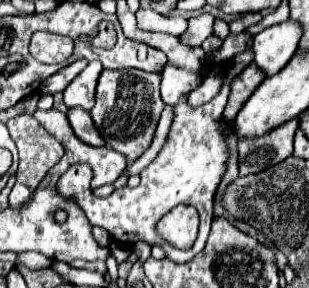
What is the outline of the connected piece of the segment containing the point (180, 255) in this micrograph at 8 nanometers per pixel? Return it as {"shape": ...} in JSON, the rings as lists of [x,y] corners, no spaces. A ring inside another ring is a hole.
{"shape":[[[247,48],[245,52],[233,56],[231,66],[225,64],[223,68],[223,86],[219,94],[205,102],[203,106],[191,106],[187,102],[189,92],[193,92],[199,86],[199,80],[203,76],[203,70],[199,72],[189,72],[179,66],[167,64],[163,68],[163,82],[161,82],[161,98],[165,104],[173,106],[173,124],[169,128],[167,140],[163,148],[159,150],[157,158],[145,166],[140,173],[140,184],[137,188],[119,188],[107,198],[97,198],[89,190],[88,179],[92,179],[93,172],[89,165],[85,163],[73,164],[65,174],[63,174],[58,183],[57,190],[65,198],[73,198],[77,206],[85,212],[87,220],[93,226],[105,228],[115,240],[121,244],[135,244],[137,240],[145,240],[151,246],[161,244],[163,250],[167,252],[167,258],[173,262],[187,262],[195,254],[199,254],[207,242],[209,236],[209,226],[213,220],[213,200],[215,192],[219,188],[219,182],[225,176],[227,168],[227,158],[229,158],[229,146],[227,146],[227,128],[233,130],[231,122],[223,120],[223,108],[227,104],[229,96],[229,86],[231,80],[241,74],[247,64],[253,62],[253,50]],[[177,204],[189,204],[199,210],[201,218],[201,228],[199,228],[199,242],[191,246],[189,250],[179,250],[171,244],[167,244],[157,232],[155,224]]]}

